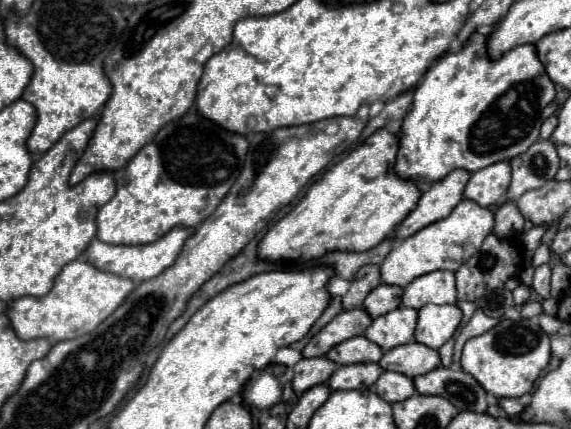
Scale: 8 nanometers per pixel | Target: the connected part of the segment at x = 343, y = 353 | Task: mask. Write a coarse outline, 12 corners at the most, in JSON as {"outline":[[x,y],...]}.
{"outline":[[359,335],[327,353],[337,365],[379,363],[379,345]]}

